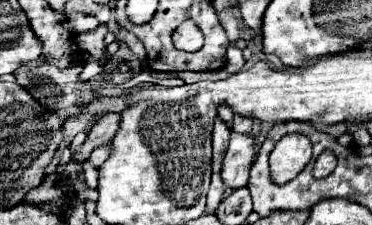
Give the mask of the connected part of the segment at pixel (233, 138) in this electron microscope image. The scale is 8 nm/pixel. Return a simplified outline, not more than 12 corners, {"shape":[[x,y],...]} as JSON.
{"shape":[[230,135],[222,163],[226,187],[248,183],[256,157],[256,137]]}

